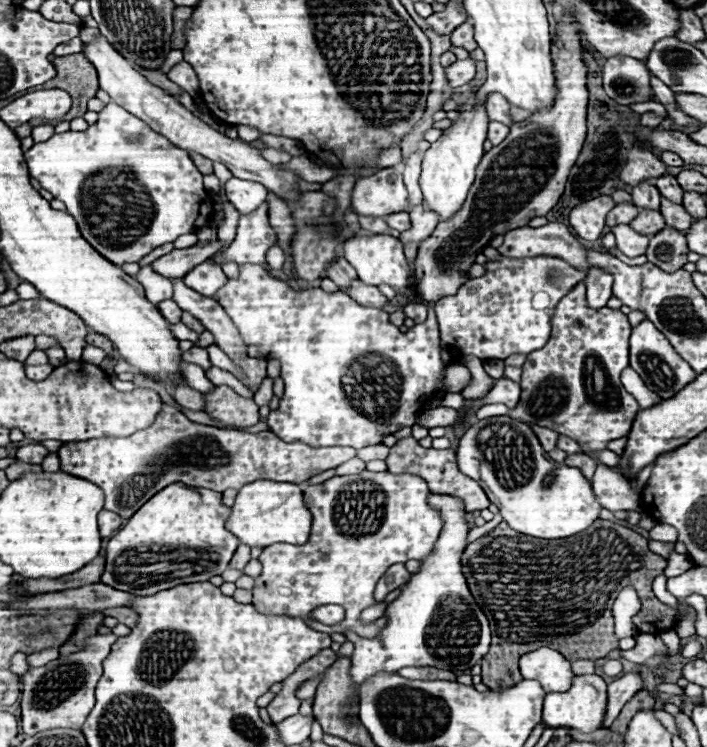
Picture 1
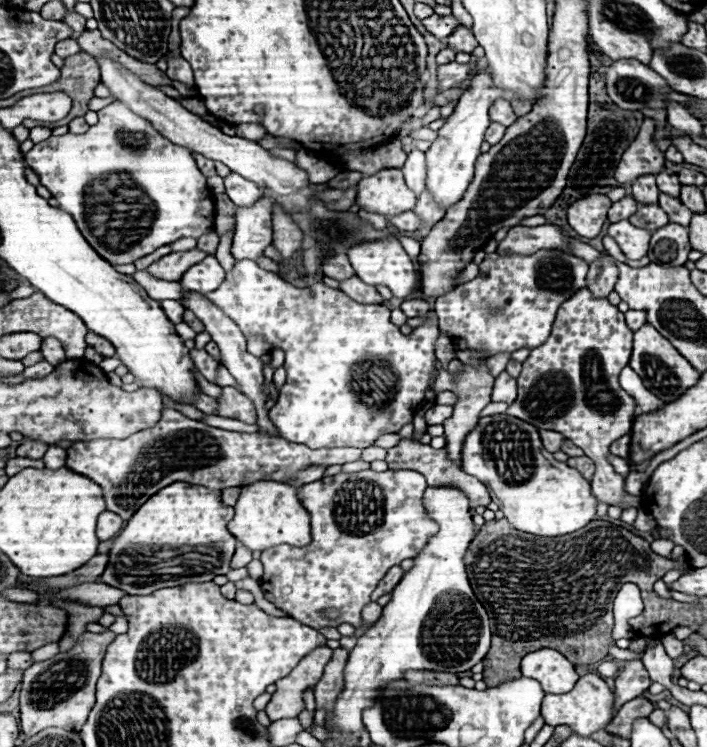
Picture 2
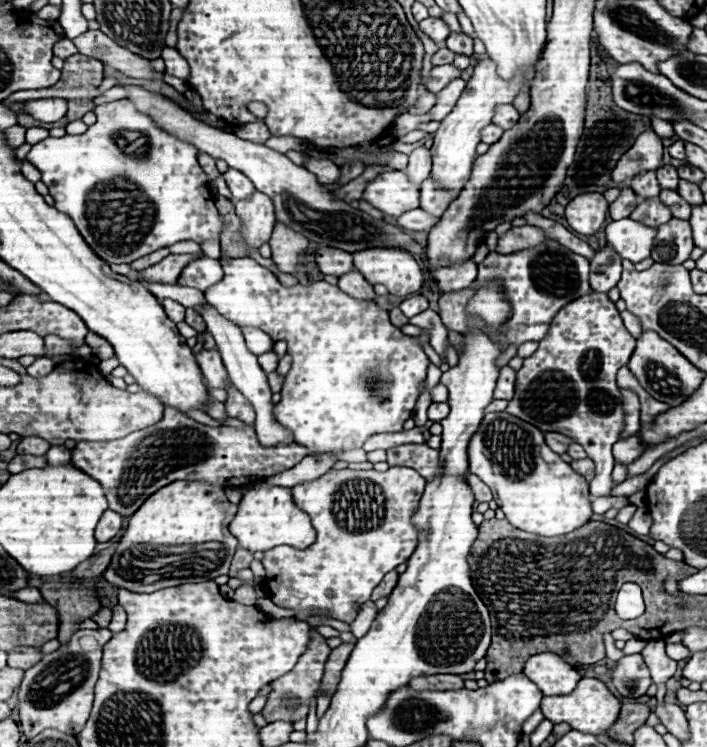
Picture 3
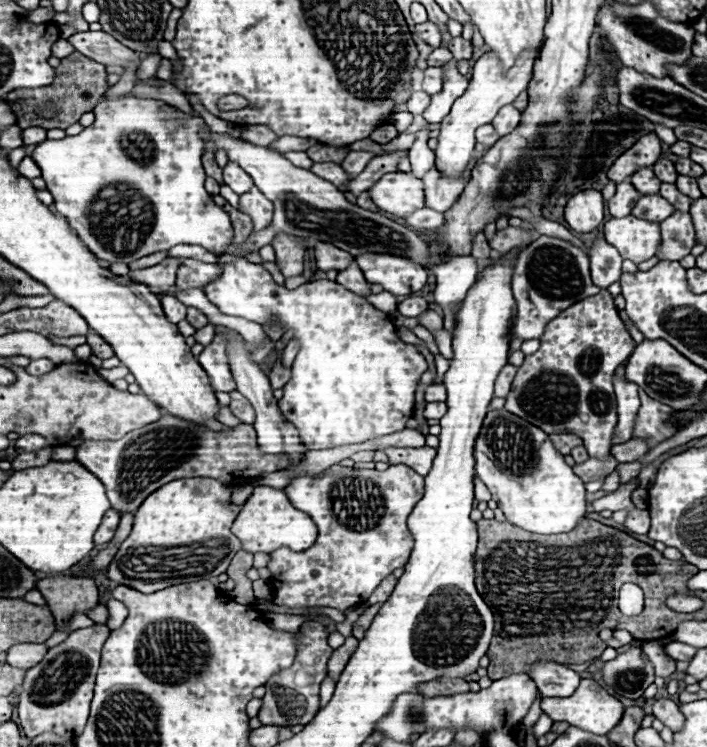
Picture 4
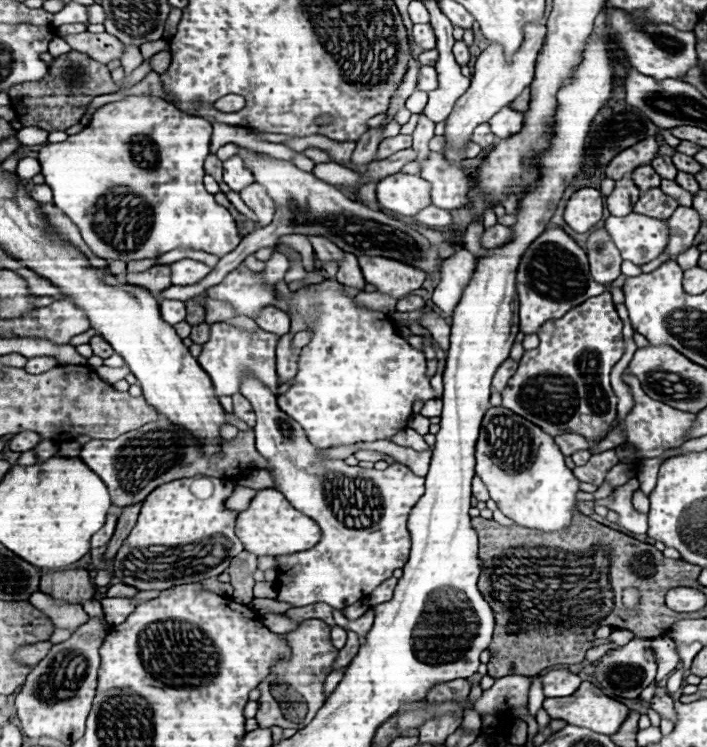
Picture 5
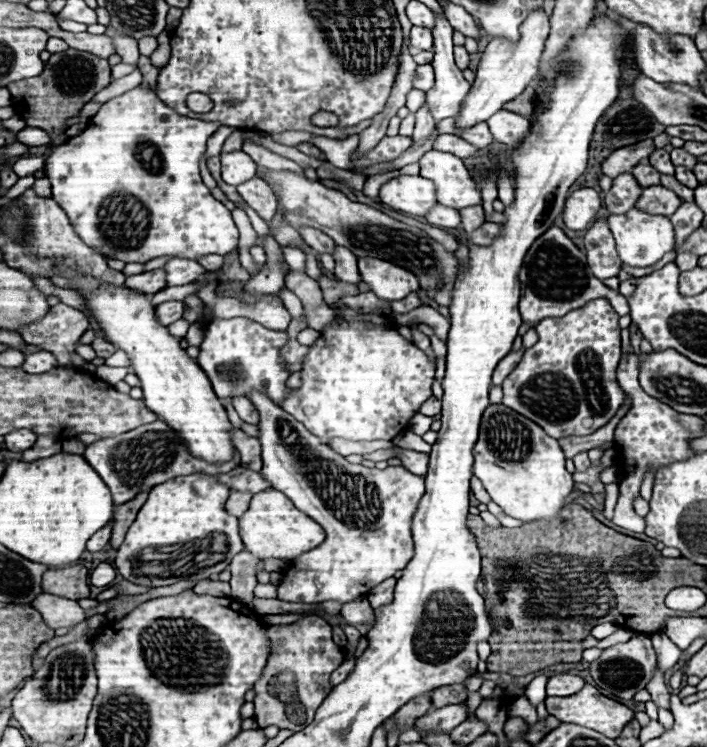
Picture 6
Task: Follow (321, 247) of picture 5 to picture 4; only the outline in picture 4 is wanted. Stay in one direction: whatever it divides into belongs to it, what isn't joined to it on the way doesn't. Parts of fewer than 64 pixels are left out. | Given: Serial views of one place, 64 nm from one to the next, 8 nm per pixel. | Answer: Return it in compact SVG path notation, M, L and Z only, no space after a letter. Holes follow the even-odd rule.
M316 244L314 246L314 256L316 256L316 264L322 272L328 270L344 270L348 266L348 262L354 260L354 256L348 256L348 252L340 252L336 246L330 244Z

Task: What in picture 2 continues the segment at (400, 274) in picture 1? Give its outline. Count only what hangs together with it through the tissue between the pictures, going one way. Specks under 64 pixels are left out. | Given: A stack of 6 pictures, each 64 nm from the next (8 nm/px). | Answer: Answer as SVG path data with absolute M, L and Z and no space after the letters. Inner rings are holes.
M390 236L388 240L372 240L368 244L356 244L356 248L348 248L348 260L350 264L354 266L356 274L366 282L366 284L372 284L372 286L378 286L378 284L384 284L392 290L392 294L396 298L404 298L408 296L418 284L418 274L416 274L416 268L412 264L412 260L408 258L408 254L404 252L404 248L400 246L398 238Z

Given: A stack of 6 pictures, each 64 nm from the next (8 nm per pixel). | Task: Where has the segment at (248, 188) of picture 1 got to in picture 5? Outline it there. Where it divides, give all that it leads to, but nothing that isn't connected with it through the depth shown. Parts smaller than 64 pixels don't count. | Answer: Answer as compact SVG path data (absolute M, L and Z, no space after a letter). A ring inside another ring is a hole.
M232 156L224 162L224 182L234 190L240 192L240 188L246 188L248 184L254 182L254 176L248 168L244 168L242 158Z

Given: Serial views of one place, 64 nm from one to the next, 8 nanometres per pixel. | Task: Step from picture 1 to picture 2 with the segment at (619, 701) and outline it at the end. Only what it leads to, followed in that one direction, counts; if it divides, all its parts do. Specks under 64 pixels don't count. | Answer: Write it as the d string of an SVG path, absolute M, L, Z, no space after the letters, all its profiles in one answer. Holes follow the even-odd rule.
M628 660L626 666L618 672L616 682L614 682L614 712L620 710L622 704L626 704L628 700L634 700L636 696L644 694L650 686L650 678L648 672L644 668L644 664L640 660Z

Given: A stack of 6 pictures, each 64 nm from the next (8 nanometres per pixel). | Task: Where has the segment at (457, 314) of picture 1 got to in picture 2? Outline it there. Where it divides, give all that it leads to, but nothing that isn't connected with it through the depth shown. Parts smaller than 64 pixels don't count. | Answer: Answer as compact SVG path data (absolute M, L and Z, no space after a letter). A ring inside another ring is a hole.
M540 250L532 256L498 256L488 254L486 260L480 264L480 276L456 286L446 296L436 300L436 314L440 320L440 330L448 338L462 338L468 350L486 352L490 356L502 352L516 352L520 348L538 348L548 340L550 328L556 316L558 306L568 300L576 290L586 288L586 272L588 264L576 256L568 256L566 252L554 250Z

